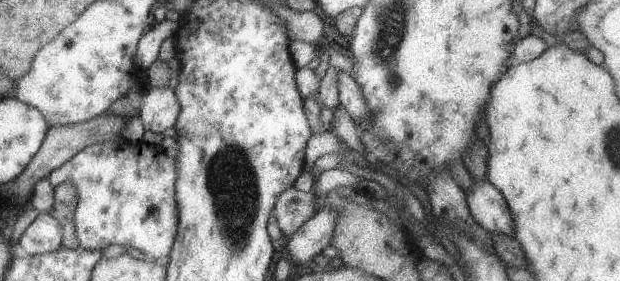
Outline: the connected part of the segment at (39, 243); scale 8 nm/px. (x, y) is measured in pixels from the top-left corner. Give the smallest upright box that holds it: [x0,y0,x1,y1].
[17,212,63,256]

